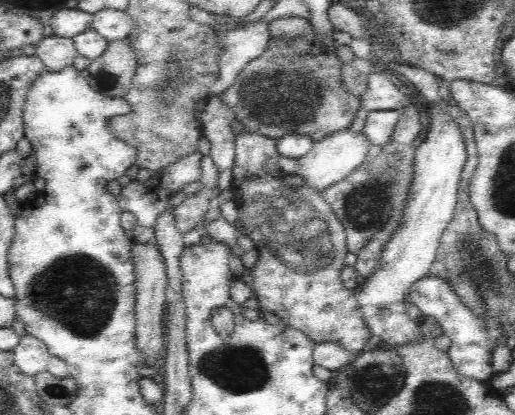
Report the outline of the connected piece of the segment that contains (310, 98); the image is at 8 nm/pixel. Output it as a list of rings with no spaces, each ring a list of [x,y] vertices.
[[[313,28],[310,34],[301,37],[298,42],[294,42],[293,40],[285,42],[284,40],[279,40],[271,36],[268,47],[266,48],[266,51],[262,53],[262,56],[258,56],[258,58],[250,60],[250,62],[242,69],[242,72],[238,74],[236,80],[234,80],[234,84],[219,94],[220,99],[234,109],[234,116],[236,120],[239,120],[244,125],[244,130],[246,132],[254,132],[261,134],[262,136],[275,139],[279,139],[281,136],[287,135],[288,133],[296,132],[308,135],[313,142],[318,142],[319,140],[325,139],[326,136],[334,134],[334,132],[340,132],[342,130],[346,130],[346,128],[350,128],[352,120],[356,118],[356,112],[361,109],[361,95],[354,95],[353,92],[345,90],[344,86],[342,86],[342,83],[338,86],[338,88],[334,88],[334,90],[329,90],[329,88],[325,86],[325,78],[329,77],[330,75],[340,75],[339,70],[343,66],[343,63],[338,59],[338,57],[336,57],[335,48],[337,46],[334,43],[333,32],[334,30],[332,30],[332,36],[330,36],[328,41],[322,41],[321,36],[316,34],[316,31]]]

